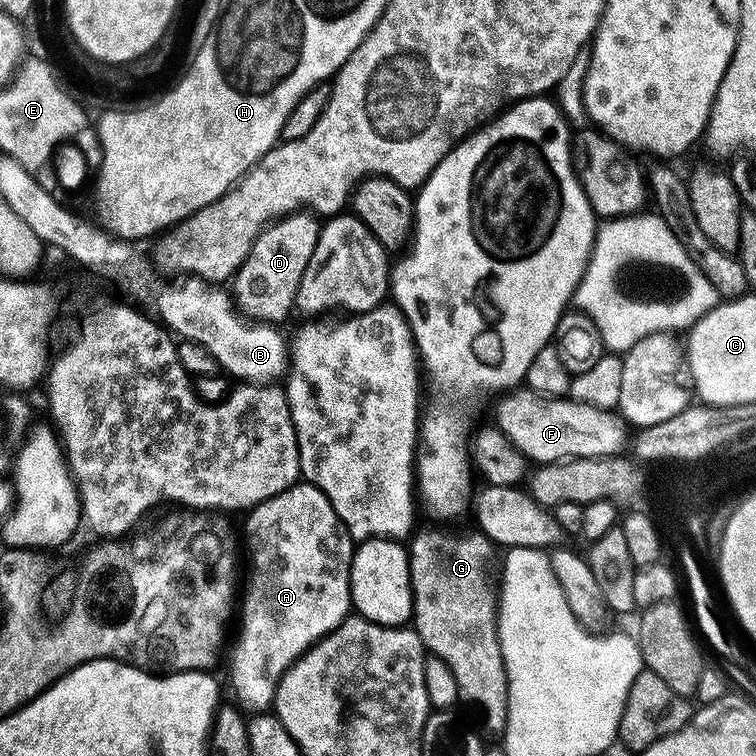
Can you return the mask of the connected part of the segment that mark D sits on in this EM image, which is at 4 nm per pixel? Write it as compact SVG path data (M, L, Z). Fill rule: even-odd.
M307 211L298 212L284 219L275 221L264 229L264 233L256 239L246 262L241 266L234 277L236 292L234 299L236 307L248 317L262 324L273 326L283 325L288 315L293 315L298 298L298 290L302 286L302 278L306 274L306 266L310 266L310 258L314 258L314 250L318 247L318 238L322 224L315 215Z

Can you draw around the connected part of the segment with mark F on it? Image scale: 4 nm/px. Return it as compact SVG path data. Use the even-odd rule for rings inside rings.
M516 390L505 395L496 412L495 423L500 431L510 438L510 442L522 455L527 456L529 461L537 465L559 464L566 460L606 460L621 455L624 447L630 444L630 425L619 413L613 410L598 410L594 406L580 404L571 398L553 398L551 396L539 396L531 390Z

